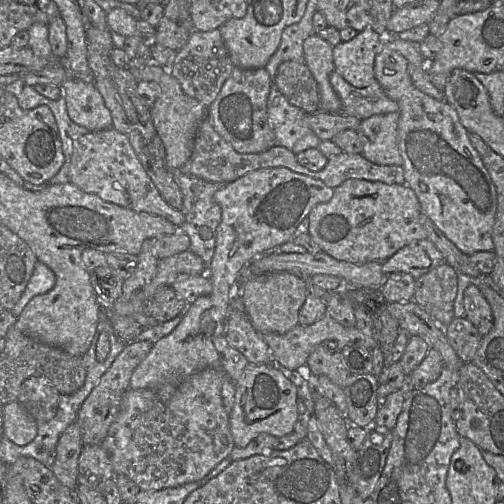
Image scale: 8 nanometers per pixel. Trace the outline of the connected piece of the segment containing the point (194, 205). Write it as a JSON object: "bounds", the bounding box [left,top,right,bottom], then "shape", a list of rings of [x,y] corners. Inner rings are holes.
{"bounds":[175,170,226,269],"shape":[[[180,170],[175,171],[175,178],[183,194],[181,212],[185,217],[180,226],[190,238],[189,250],[200,256],[208,269],[214,256],[217,238],[217,227],[222,219],[221,207],[214,201],[214,194],[226,184],[207,182],[202,179],[186,175]]]}

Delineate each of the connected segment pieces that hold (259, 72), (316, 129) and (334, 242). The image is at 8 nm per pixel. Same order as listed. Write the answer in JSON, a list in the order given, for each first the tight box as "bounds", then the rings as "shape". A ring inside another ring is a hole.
[{"bounds":[206,66,276,153],"shape":[[[234,66],[216,100],[207,108],[206,117],[213,128],[238,153],[262,153],[276,146],[267,113],[270,88],[271,80],[266,68],[242,69]]]},{"bounds":[306,110,361,140],"shape":[[[318,110],[306,115],[306,125],[321,140],[332,140],[334,136],[346,129],[357,131],[361,120],[344,113],[329,113]]]},{"bounds":[307,179,428,264],"shape":[[[348,179],[334,189],[330,201],[316,205],[307,218],[309,235],[323,252],[354,264],[383,263],[404,246],[428,238],[424,228],[427,215],[407,185]]]}]

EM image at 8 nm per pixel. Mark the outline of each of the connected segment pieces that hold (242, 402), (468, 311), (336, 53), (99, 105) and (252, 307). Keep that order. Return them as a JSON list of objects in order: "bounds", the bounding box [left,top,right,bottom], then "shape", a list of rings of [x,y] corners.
[{"bounds":[230,363,298,448],"shape":[[[248,363],[235,385],[235,403],[230,413],[235,446],[244,448],[262,433],[281,438],[294,431],[298,418],[297,389],[283,370],[273,364]]]},{"bounds":[463,284,493,336],"shape":[[[470,284],[465,289],[463,304],[465,316],[474,324],[481,336],[486,335],[493,327],[493,314],[479,287]]]},{"bounds":[333,29,384,88],"shape":[[[364,29],[347,42],[333,47],[334,71],[357,88],[376,80],[375,57],[384,44],[384,37],[373,29]]]},{"bounds":[62,78,112,131],"shape":[[[69,78],[62,84],[69,117],[91,131],[112,127],[111,112],[94,82]]]},{"bounds":[239,272,308,334],"shape":[[[272,272],[239,283],[239,297],[254,329],[260,334],[285,334],[299,325],[298,315],[308,296],[305,279],[288,272]]]}]

